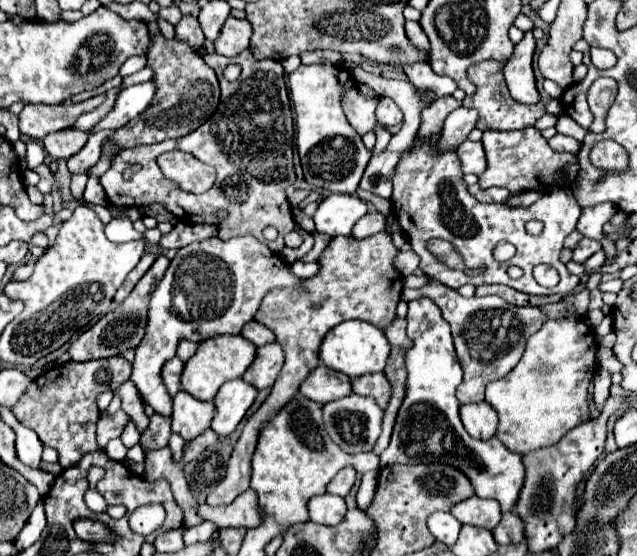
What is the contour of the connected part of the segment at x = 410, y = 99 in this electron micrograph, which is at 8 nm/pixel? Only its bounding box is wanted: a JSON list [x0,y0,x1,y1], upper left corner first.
[345,63,427,149]

